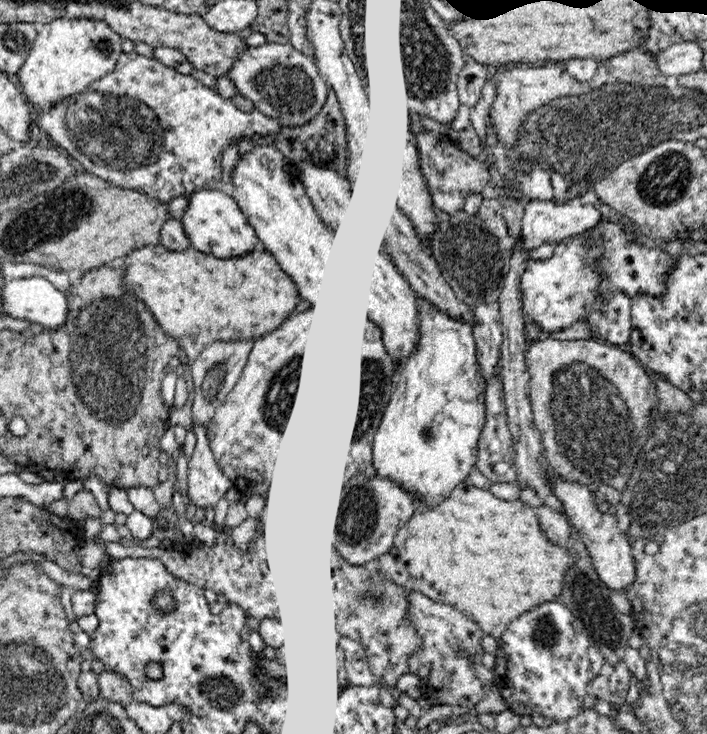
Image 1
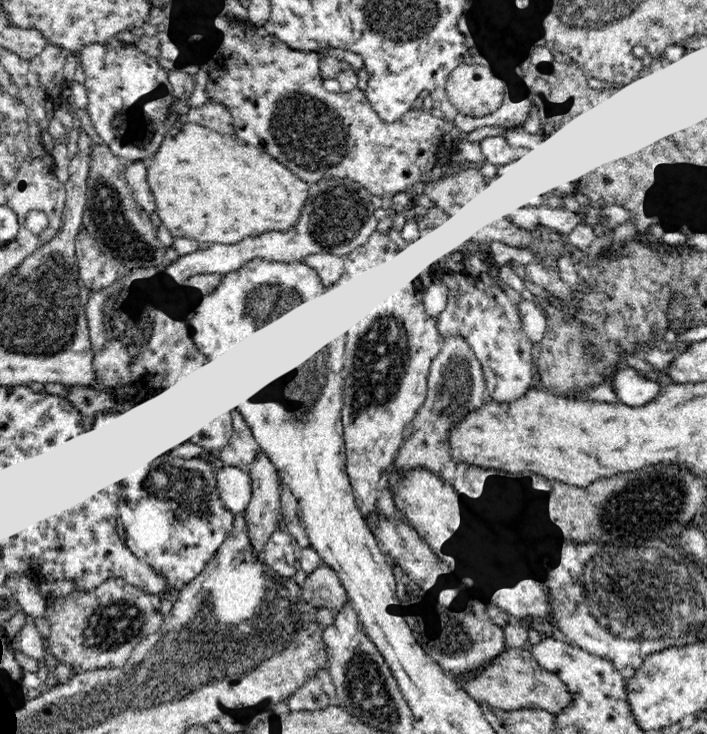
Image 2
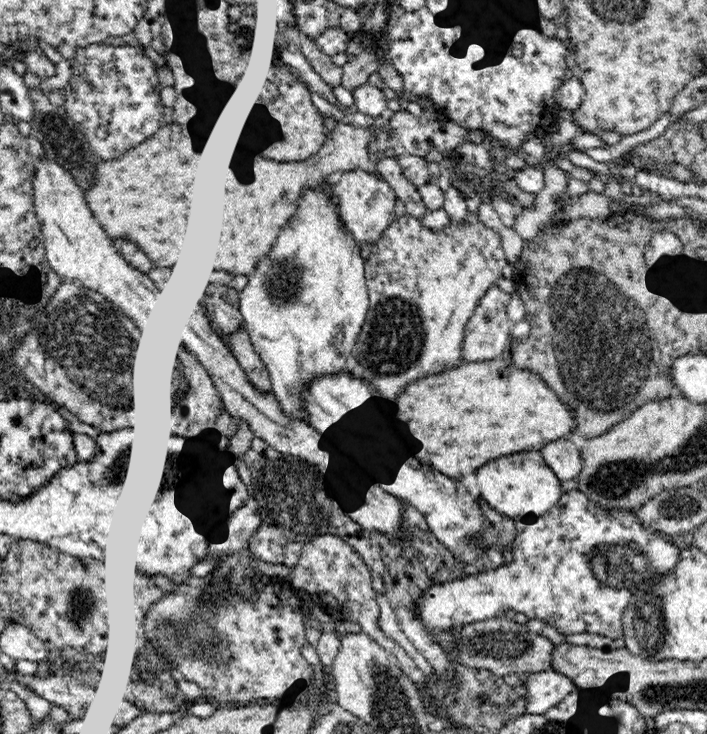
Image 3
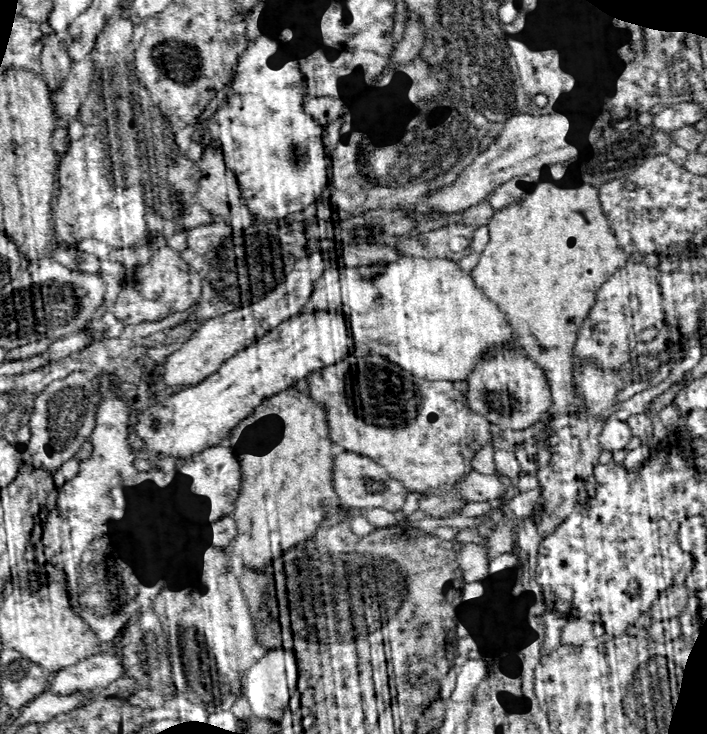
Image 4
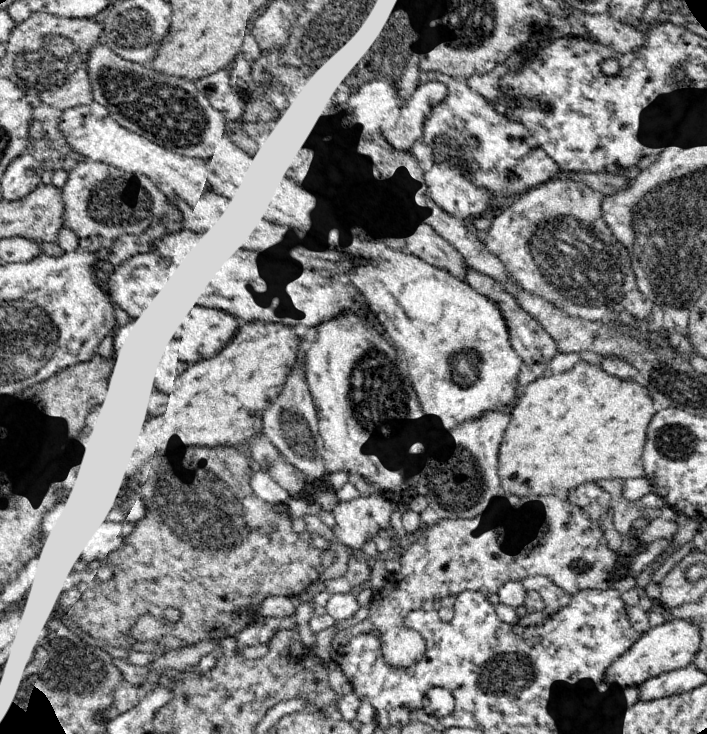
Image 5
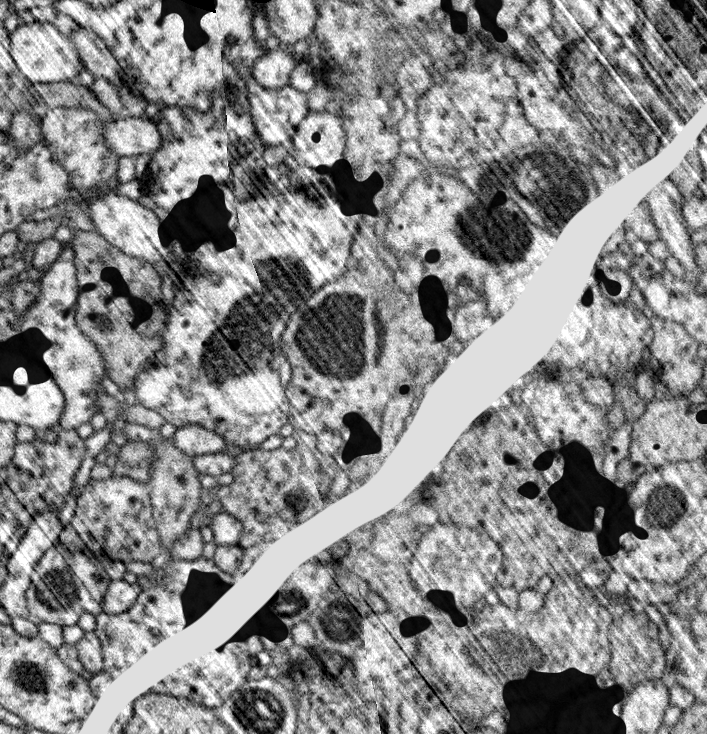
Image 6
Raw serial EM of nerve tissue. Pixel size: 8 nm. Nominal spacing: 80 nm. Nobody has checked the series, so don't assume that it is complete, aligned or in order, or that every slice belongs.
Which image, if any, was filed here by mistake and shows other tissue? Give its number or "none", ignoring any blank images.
6

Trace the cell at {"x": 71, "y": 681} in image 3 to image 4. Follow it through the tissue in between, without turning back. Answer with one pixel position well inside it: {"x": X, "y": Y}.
{"x": 81, "y": 35}

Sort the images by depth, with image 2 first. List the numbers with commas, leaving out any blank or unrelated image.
2, 5, 1, 4, 3

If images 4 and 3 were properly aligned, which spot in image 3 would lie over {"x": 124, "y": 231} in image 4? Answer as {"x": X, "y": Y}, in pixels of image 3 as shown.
{"x": 283, "y": 623}

